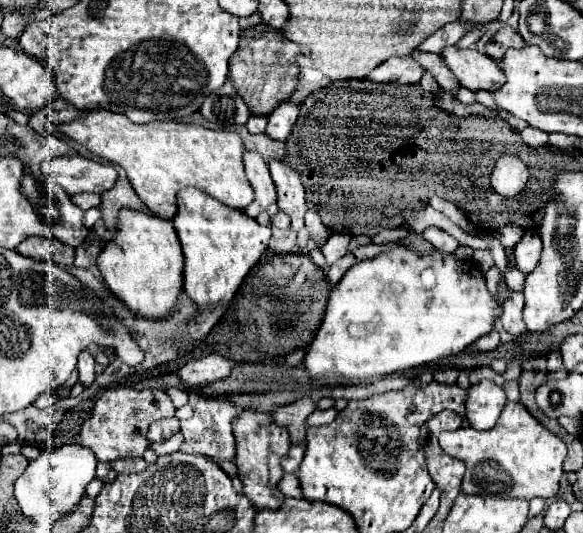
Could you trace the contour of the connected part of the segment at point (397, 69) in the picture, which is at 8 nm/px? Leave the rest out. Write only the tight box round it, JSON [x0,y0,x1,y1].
[368,56,424,84]

